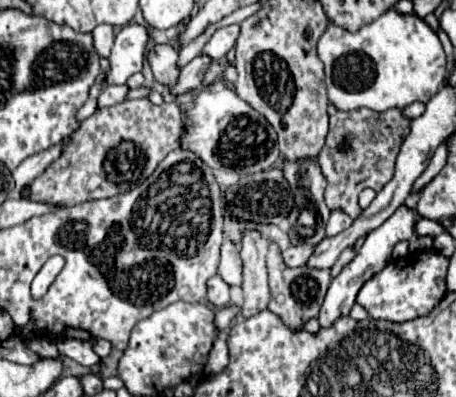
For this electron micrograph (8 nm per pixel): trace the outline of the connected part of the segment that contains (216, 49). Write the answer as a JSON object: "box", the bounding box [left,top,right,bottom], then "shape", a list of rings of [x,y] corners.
{"box":[202,24,240,60],"shape":[[[234,24],[234,26],[218,28],[218,30],[210,36],[210,40],[206,42],[202,54],[210,56],[212,60],[224,58],[224,56],[230,52],[230,48],[234,46],[234,42],[236,42],[236,38],[238,38],[238,32],[240,32],[240,26],[236,26],[236,24]]]}

